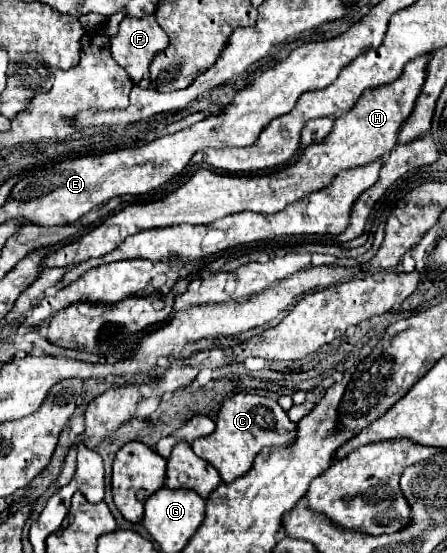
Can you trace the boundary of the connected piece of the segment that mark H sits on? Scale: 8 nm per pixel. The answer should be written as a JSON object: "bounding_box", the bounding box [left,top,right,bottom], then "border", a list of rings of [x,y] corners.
{"bounding_box":[43,53,429,267],"border":[[[429,53],[425,57],[417,57],[417,61],[409,61],[405,65],[405,73],[393,85],[383,85],[381,89],[369,89],[361,101],[357,101],[357,109],[343,113],[335,119],[333,131],[325,141],[309,145],[297,163],[301,163],[301,175],[291,177],[273,177],[269,173],[257,175],[219,175],[209,169],[199,169],[183,187],[163,197],[161,201],[143,203],[143,205],[127,205],[119,213],[109,215],[99,227],[85,233],[75,243],[61,247],[59,251],[49,253],[43,261],[45,267],[71,267],[91,257],[101,257],[111,253],[117,245],[121,245],[129,235],[135,235],[145,229],[155,227],[171,227],[181,223],[203,225],[213,223],[225,215],[239,211],[255,211],[255,213],[277,213],[285,209],[289,203],[307,197],[309,193],[323,189],[329,181],[343,169],[353,169],[367,165],[369,161],[383,159],[397,145],[397,135],[401,125],[413,111],[413,105],[421,93],[421,85],[425,83],[425,65],[429,63]]]}

